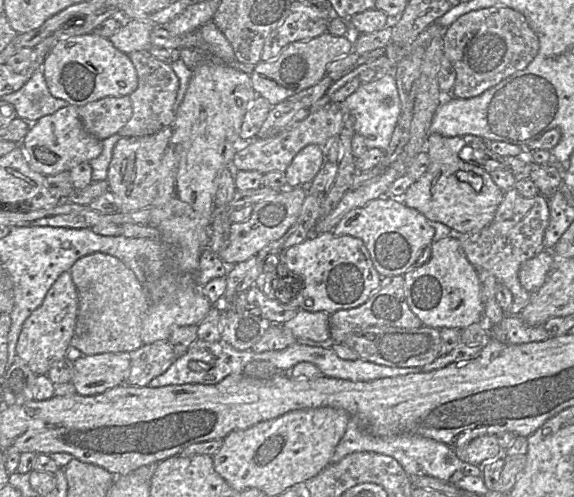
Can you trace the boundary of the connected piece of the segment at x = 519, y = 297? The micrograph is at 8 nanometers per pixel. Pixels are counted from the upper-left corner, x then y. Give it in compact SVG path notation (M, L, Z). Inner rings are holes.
M513 187L505 192L493 220L487 226L478 231L456 234L468 261L474 268L487 270L495 276L497 283L503 284L511 291L513 302L505 311L505 316L519 315L528 304L531 294L521 285L518 273L525 261L544 250L543 238L550 218L547 199L543 195L525 198ZM533 219L541 221L538 229L531 228L530 223Z

